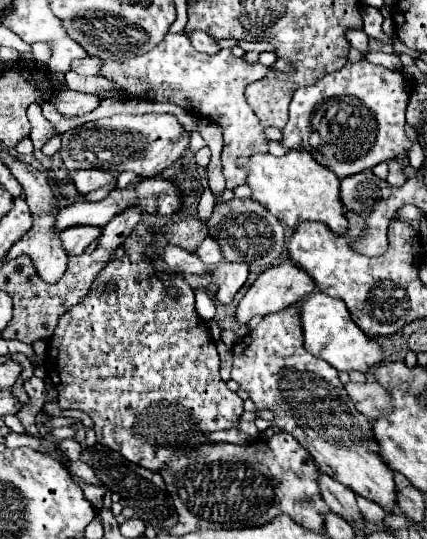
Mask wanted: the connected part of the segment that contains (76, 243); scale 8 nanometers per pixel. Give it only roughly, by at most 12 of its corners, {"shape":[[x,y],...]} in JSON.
{"shape":[[70,226],[62,232],[68,254],[82,254],[102,236],[98,226]]}

